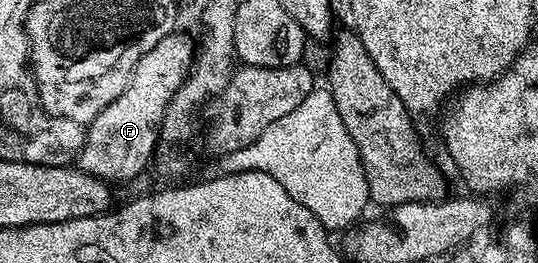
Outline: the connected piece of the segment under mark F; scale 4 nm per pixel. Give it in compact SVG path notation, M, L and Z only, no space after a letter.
M173 32L160 39L160 43L136 63L124 91L120 91L120 95L116 95L116 99L112 99L112 103L108 103L108 107L85 126L86 138L76 158L77 168L107 183L130 181L145 171L160 144L164 115L194 63L195 38L178 36Z

